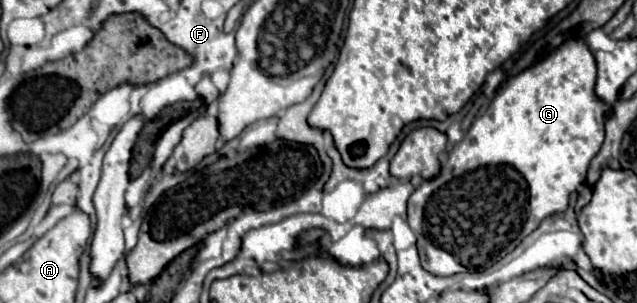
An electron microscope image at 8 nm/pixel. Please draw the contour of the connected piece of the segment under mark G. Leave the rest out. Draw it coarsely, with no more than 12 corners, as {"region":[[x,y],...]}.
{"region":[[582,39],[508,79],[408,199],[428,273],[568,209],[608,105]]}

